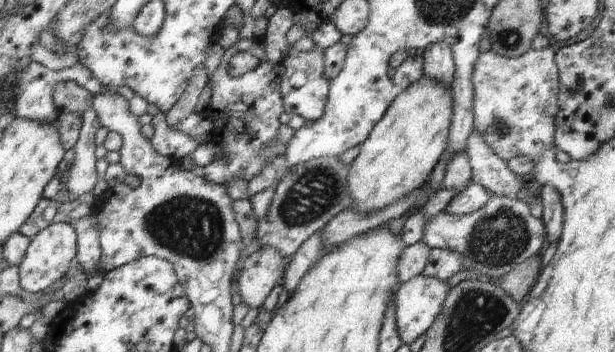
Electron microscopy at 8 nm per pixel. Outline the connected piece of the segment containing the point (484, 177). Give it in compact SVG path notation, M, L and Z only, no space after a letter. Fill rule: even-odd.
M472 131L468 135L466 155L472 167L474 183L488 189L494 197L498 195L498 197L516 199L516 193L520 193L522 187L532 187L528 179L520 179L518 175L514 175L506 167L506 161L496 157L496 153L490 149L490 145L484 143L478 131Z

